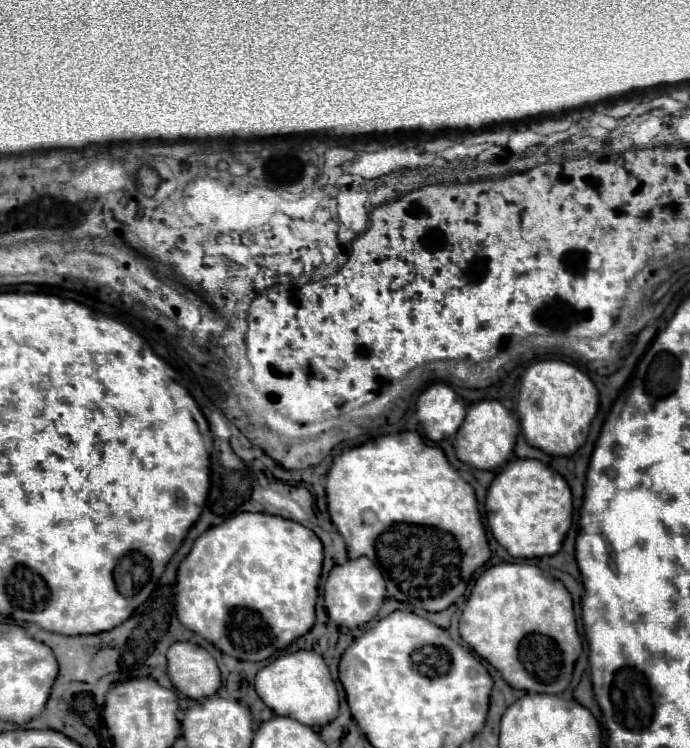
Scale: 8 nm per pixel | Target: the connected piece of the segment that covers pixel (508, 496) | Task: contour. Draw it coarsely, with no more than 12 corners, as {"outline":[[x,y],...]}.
{"outline":[[515,459],[487,491],[487,525],[513,557],[555,555],[567,481]]}

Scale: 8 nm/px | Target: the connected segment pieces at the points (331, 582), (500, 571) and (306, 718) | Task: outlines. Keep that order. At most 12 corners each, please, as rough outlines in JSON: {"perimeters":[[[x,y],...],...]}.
{"perimeters":[[[367,557],[335,565],[327,613],[355,629],[407,608]],[[527,563],[477,579],[459,633],[513,689],[563,693],[571,593]],[[313,651],[277,657],[255,689],[277,715],[323,727],[337,689]]]}

